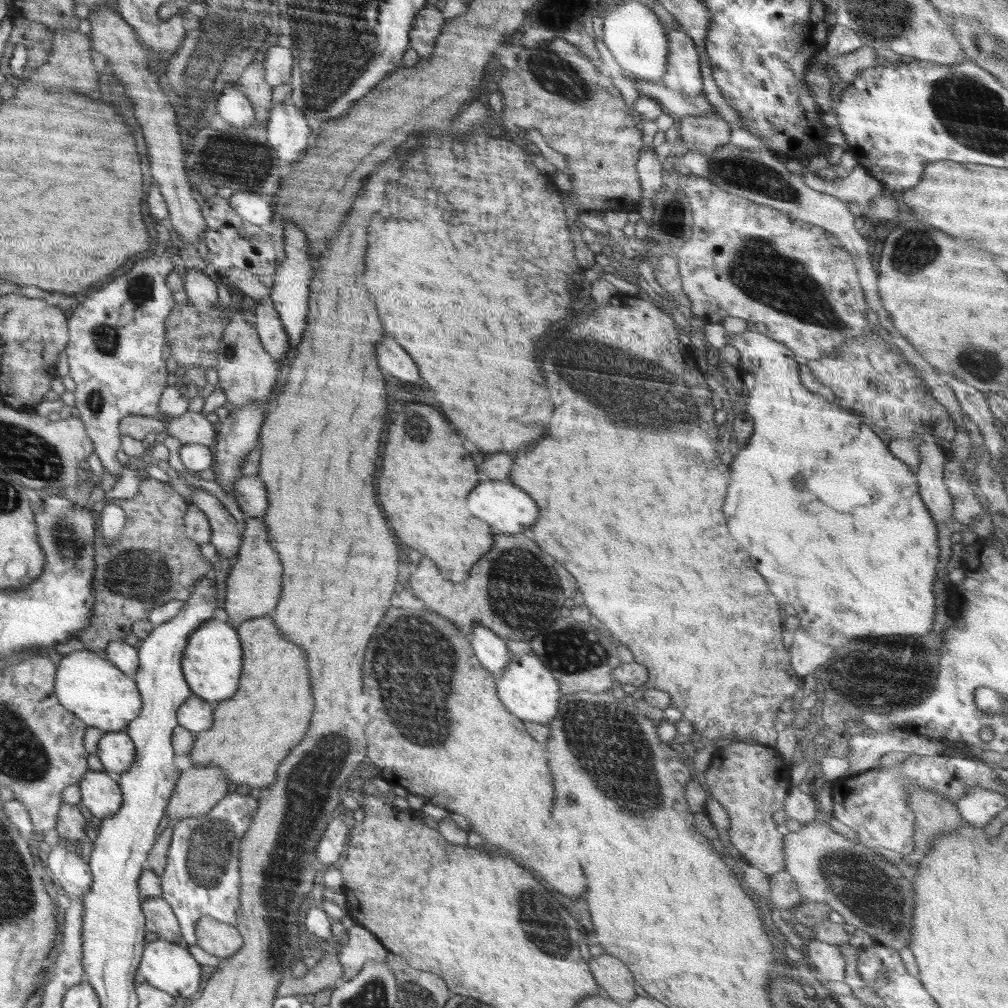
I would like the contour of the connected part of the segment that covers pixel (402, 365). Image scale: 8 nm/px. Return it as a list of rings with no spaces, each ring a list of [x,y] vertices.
[[[390,336],[382,338],[376,344],[376,358],[380,368],[390,372],[396,378],[416,382],[418,380],[418,366],[410,360],[410,356],[404,352],[402,346],[398,346]]]

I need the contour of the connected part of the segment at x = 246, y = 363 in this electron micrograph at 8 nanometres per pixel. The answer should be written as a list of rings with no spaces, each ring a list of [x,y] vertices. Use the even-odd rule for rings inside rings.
[[[235,312],[225,326],[222,340],[217,349],[218,384],[225,394],[227,403],[233,408],[242,408],[249,402],[267,402],[277,381],[277,362],[264,350],[254,325],[248,323],[242,313]]]

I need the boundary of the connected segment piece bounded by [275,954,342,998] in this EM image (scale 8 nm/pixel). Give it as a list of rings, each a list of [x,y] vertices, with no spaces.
[[[335,954],[325,955],[304,977],[292,978],[292,974],[284,976],[277,988],[275,998],[296,994],[315,994],[320,990],[335,988],[341,983],[341,977],[342,966],[339,958]]]

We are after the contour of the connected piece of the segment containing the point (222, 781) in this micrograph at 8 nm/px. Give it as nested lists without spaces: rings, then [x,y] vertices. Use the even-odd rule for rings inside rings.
[[[192,766],[181,771],[165,815],[174,823],[190,816],[206,814],[231,789],[233,785],[219,766]]]

